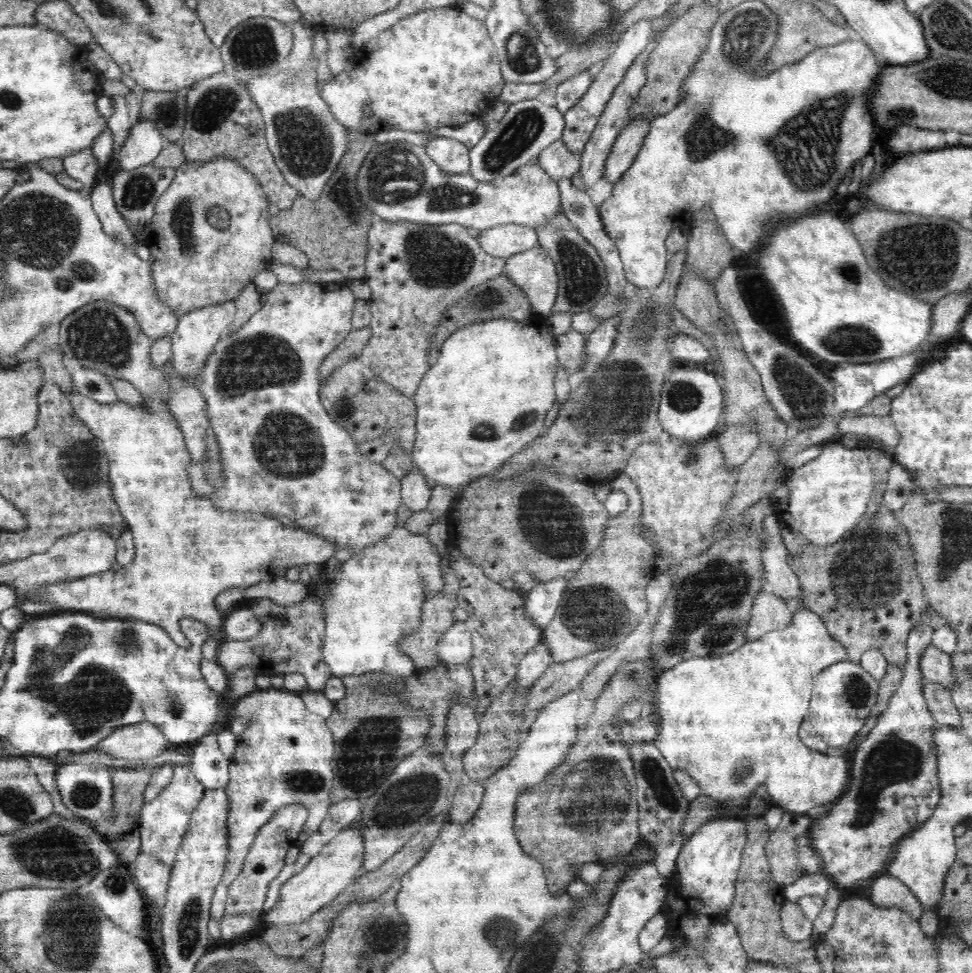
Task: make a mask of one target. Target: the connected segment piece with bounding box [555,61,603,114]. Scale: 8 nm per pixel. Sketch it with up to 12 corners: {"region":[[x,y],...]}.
{"region":[[603,62],[556,87],[555,107],[564,114],[576,106]]}

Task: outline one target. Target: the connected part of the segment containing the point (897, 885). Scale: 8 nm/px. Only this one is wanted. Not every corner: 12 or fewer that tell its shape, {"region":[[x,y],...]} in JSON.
{"region":[[884,873],[870,886],[880,907],[900,907],[919,920],[922,905],[902,880]]}

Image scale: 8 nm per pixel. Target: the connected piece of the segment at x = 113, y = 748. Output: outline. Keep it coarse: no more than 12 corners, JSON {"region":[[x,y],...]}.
{"region":[[151,722],[119,726],[92,750],[121,764],[146,762],[167,750]]}

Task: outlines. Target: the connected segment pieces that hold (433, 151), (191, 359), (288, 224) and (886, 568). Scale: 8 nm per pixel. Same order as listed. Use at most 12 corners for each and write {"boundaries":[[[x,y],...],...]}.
{"boundaries":[[[438,137],[426,153],[446,174],[466,174],[469,148]],[[222,302],[178,317],[172,368],[196,385],[234,322]],[[347,130],[348,150],[318,200],[271,216],[276,241],[314,270],[366,276],[376,217],[357,174],[376,132]],[[882,504],[789,555],[803,608],[858,664],[904,671],[932,613],[906,527]]]}

